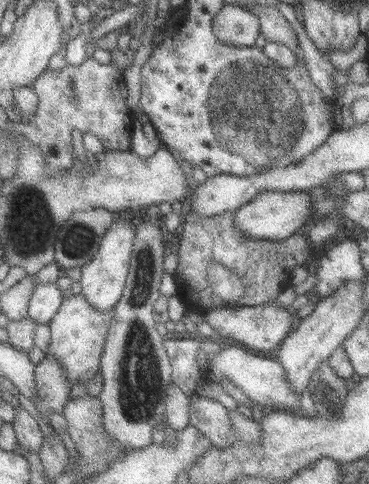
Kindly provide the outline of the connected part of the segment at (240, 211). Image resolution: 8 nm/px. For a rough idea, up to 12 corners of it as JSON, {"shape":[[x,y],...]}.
{"shape":[[304,191],[259,192],[234,211],[251,240],[281,241],[310,223]]}

